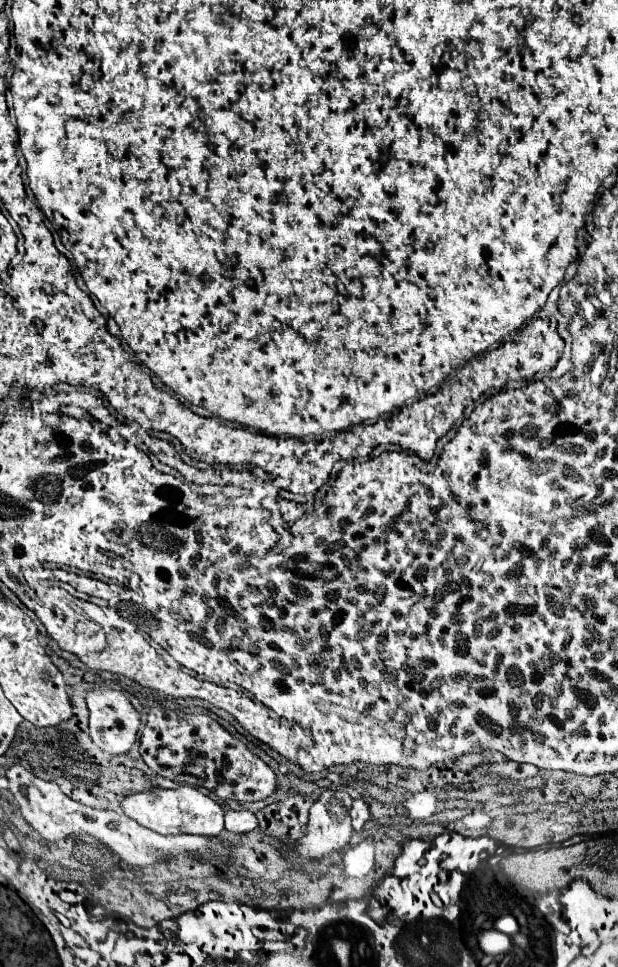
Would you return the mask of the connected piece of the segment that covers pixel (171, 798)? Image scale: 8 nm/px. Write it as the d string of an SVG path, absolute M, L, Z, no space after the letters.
M179 786L175 790L169 788L151 788L143 792L129 794L121 800L121 812L129 818L135 818L139 824L159 832L159 834L199 834L199 836L215 836L223 830L225 810L213 798L203 794L195 786Z

